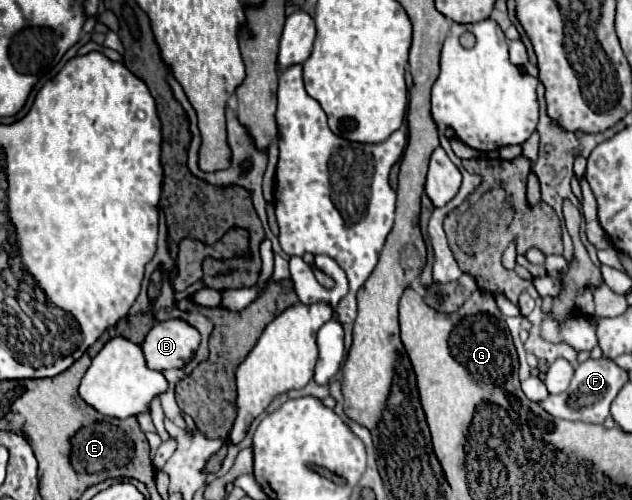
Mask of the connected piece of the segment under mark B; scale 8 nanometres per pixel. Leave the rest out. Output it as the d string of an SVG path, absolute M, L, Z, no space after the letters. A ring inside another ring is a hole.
M170 319L156 323L144 343L142 351L146 357L146 365L154 371L164 369L180 369L188 363L198 349L200 333L180 319Z

